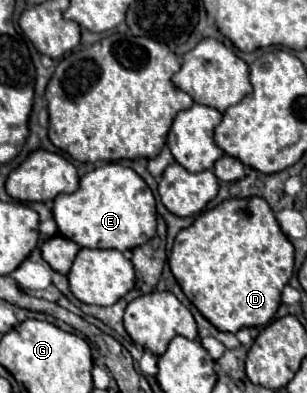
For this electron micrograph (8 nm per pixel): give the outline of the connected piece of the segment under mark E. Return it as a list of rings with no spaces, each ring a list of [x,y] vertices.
[[[118,162],[102,164],[80,178],[80,188],[72,194],[58,194],[52,208],[60,234],[82,248],[132,250],[146,244],[156,234],[156,200],[148,184],[128,166]]]

